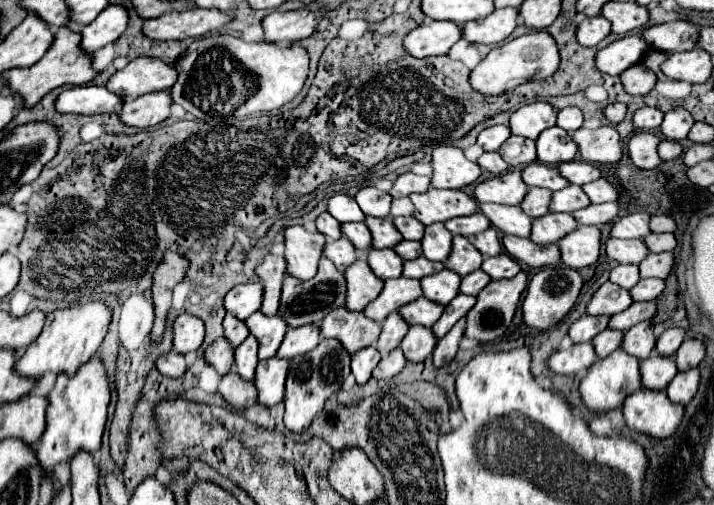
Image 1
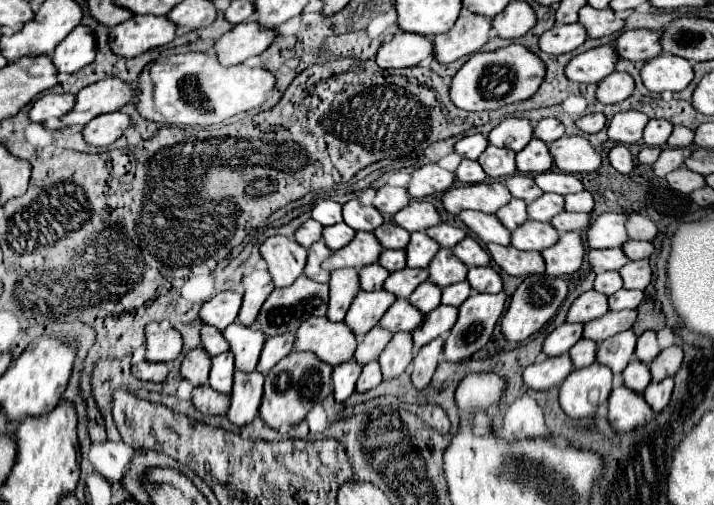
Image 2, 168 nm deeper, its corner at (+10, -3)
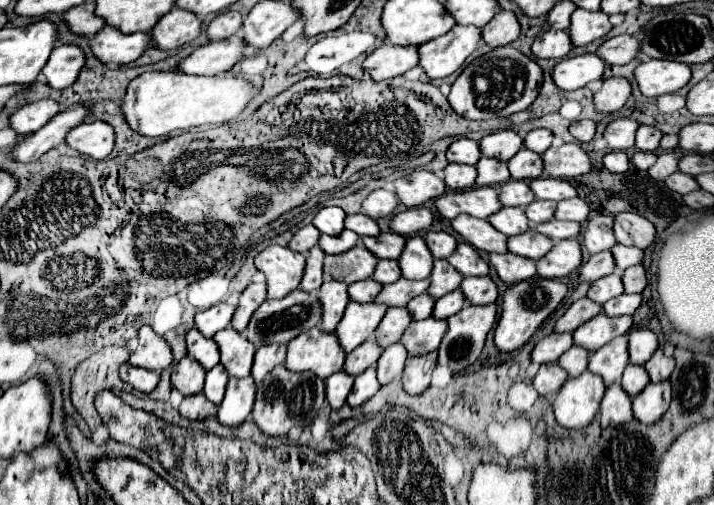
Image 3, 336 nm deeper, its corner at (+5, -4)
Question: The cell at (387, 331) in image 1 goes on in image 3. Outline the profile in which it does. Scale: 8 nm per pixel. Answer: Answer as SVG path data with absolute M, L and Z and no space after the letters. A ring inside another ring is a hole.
M373 338L367 340L367 344L361 344L359 348L355 348L355 352L347 354L343 372L351 374L351 376L359 376L361 372L365 372L367 368L371 368L371 366L377 364L381 352L383 352L383 350L375 344Z

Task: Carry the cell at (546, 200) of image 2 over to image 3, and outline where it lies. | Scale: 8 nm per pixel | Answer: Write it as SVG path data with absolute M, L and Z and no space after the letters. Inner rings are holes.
M535 200L525 206L525 216L529 218L529 222L541 224L541 222L547 222L553 218L555 206L557 206L557 202L551 202L551 200Z

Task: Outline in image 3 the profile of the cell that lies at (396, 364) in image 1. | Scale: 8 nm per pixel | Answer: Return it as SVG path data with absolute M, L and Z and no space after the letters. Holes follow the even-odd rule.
M367 368L363 374L359 374L355 378L355 384L347 396L347 406L357 408L363 402L367 402L375 392L379 390L379 382L375 376L375 368Z

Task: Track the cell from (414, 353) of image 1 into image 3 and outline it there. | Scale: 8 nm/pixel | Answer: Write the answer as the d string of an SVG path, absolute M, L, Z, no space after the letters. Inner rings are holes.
M393 344L393 346L387 346L381 354L381 358L377 360L377 380L381 386L389 384L393 378L399 378L403 368L405 368L405 362L407 362L409 354L407 350L403 348L403 344Z

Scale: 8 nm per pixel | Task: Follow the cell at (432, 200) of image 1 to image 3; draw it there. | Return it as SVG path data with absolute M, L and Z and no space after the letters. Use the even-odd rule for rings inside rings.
M409 208L409 210L395 214L389 220L391 232L405 236L405 238L429 230L431 224L433 224L433 214L427 208Z

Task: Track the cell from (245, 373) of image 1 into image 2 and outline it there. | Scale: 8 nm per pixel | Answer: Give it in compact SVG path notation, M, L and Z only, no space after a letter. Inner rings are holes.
M226 351L226 353L212 357L210 387L228 395L232 379L234 379L234 355L230 355L230 351Z

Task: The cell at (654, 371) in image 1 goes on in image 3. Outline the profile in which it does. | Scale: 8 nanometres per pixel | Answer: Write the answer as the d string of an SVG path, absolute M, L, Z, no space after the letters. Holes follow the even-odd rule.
M627 364L625 372L623 372L623 390L629 396L637 396L647 384L649 384L649 376L647 376L645 368L643 366Z

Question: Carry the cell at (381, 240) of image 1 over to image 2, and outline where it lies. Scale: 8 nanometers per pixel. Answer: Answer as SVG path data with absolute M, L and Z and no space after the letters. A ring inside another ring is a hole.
M358 231L356 237L342 249L334 251L332 257L324 263L326 269L334 271L340 267L364 267L370 263L376 263L380 253L382 253L382 245L378 243L378 239L374 239L374 233L370 231Z

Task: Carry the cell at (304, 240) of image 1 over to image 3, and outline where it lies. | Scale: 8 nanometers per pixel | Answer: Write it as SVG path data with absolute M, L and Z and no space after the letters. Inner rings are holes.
M269 246L255 256L255 268L267 276L267 298L279 300L299 286L305 256L285 246Z

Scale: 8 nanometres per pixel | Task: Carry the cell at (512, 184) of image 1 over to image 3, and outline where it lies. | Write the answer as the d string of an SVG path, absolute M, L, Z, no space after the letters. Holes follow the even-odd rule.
M473 186L471 190L447 192L435 200L435 208L443 218L453 220L459 214L471 214L475 218L489 218L501 208L499 194L489 186Z

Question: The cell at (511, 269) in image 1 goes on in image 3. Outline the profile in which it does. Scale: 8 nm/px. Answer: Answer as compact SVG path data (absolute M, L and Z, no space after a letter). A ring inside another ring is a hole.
M489 276L465 278L461 282L461 290L469 304L491 304L497 300L497 286Z

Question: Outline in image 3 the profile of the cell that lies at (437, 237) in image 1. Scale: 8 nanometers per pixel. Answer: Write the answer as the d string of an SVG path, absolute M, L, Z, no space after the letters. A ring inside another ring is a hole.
M413 236L407 240L397 262L401 268L401 276L407 280L429 278L433 268L433 256L421 236Z

